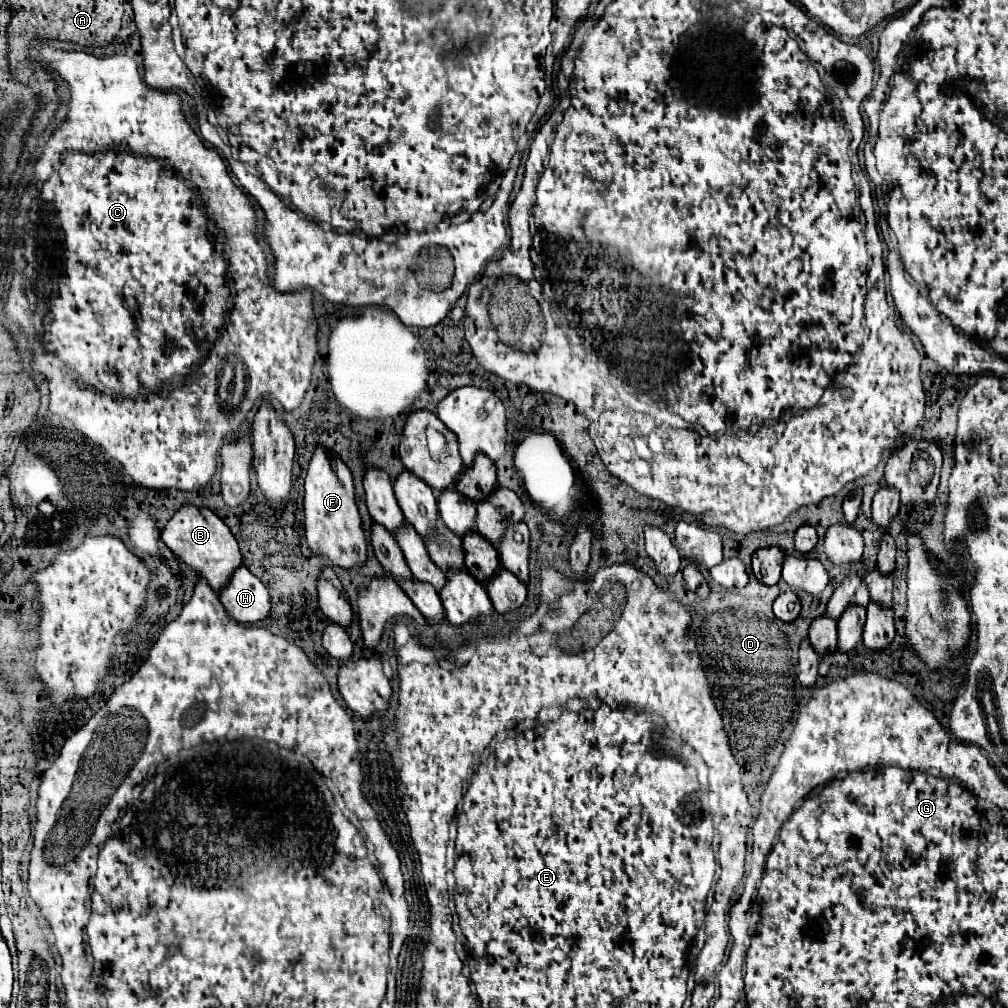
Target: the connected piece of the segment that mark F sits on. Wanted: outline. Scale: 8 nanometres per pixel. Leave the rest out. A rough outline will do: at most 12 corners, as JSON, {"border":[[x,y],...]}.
{"border":[[322,445],[306,475],[304,525],[332,565],[366,561],[352,473]]}

